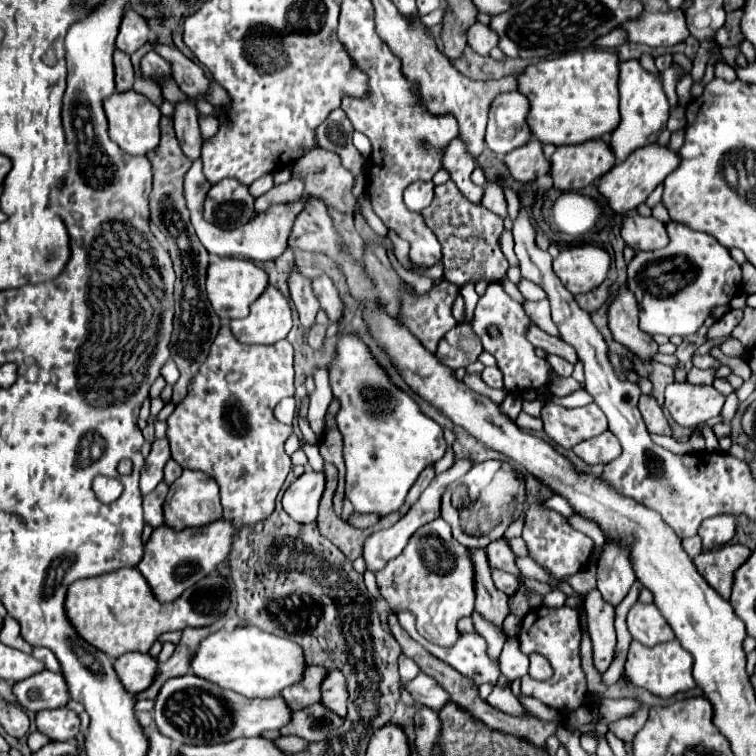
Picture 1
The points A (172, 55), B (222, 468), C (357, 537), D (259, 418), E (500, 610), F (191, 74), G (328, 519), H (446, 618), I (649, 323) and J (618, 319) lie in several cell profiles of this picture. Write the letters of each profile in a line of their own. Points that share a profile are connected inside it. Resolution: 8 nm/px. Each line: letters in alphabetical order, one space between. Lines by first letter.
A F
B D
C G
E
H
I
J

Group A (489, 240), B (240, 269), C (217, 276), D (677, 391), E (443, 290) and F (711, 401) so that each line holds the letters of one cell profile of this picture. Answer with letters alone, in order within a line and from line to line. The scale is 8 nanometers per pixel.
A
B C
D F
E

